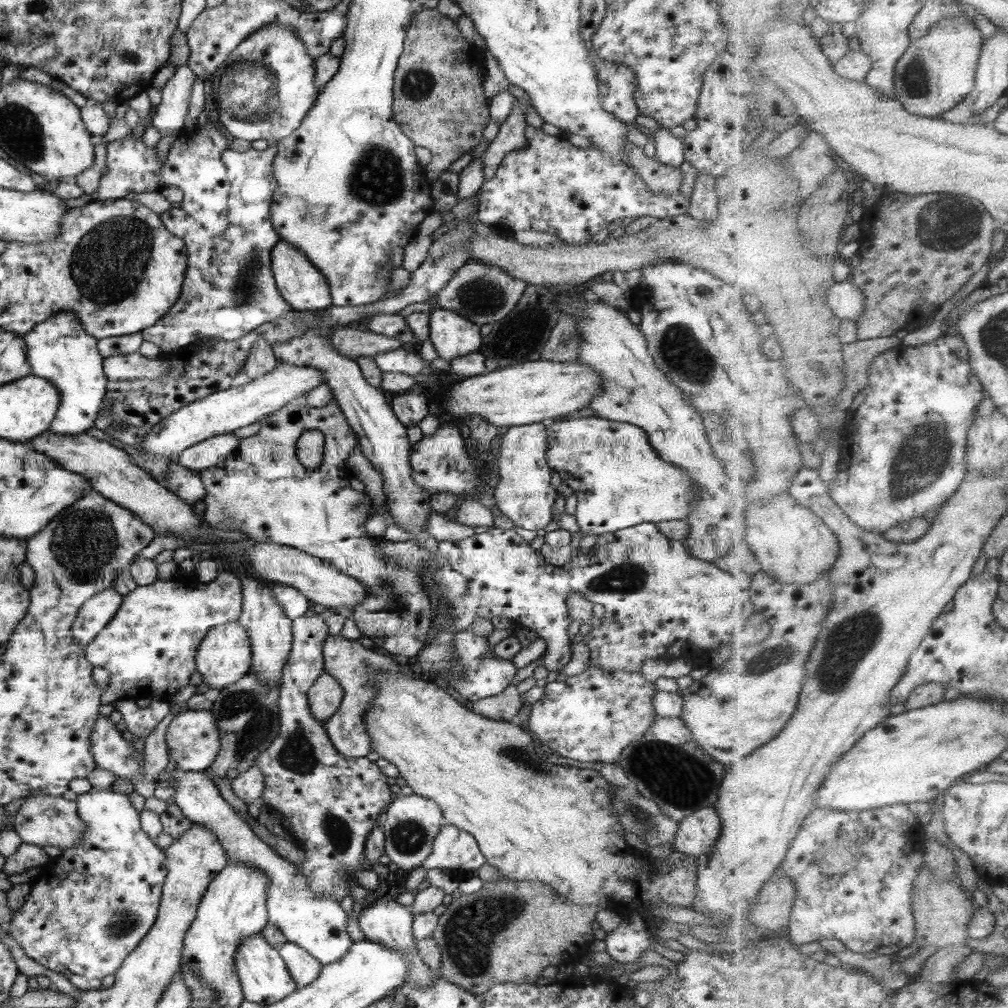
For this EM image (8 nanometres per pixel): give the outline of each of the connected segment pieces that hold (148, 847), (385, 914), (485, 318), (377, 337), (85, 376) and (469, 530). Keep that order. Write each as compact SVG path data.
M92 787L88 792L77 796L75 801L77 802L78 814L85 824L84 833L82 833L82 839L80 839L81 842L74 848L64 850L59 856L52 857L50 861L41 866L42 871L32 882L30 894L26 897L24 904L14 913L13 920L7 925L8 933L16 939L22 950L32 960L46 968L50 968L50 970L54 970L54 972L60 972L79 990L103 988L102 980L104 980L104 977L115 973L120 968L124 959L138 946L138 943L146 936L146 933L157 919L163 882L167 875L166 855L156 845L155 840L150 839L146 832L141 830L138 810L130 803L128 795L126 793L114 792L111 787Z
M381 897L373 904L360 908L360 915L357 919L360 930L364 932L366 939L383 944L383 946L392 947L397 954L400 953L409 962L411 969L405 984L409 984L411 987L431 987L431 984L434 984L440 975L431 972L429 966L420 958L412 930L413 918L414 914L409 907L398 903L396 900L387 900L386 897Z
M468 259L466 264L454 273L448 284L445 284L435 294L432 302L437 306L468 317L476 324L483 325L502 320L516 306L526 285L525 280L513 278L493 264Z
M356 326L334 327L329 337L333 344L332 348L336 348L338 354L354 360L374 358L378 354L396 351L407 346L400 339L360 330Z
M70 311L55 312L49 319L35 324L23 339L31 373L50 380L60 391L57 415L47 431L68 436L86 433L98 416L110 381L104 372L104 356L96 348L99 340Z
M430 511L427 516L425 531L433 536L438 543L458 542L475 535L473 526L450 520L450 518L446 518L446 515L434 511Z

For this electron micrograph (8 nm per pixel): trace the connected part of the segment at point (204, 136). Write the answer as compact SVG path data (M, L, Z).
M214 122L196 125L190 132L180 134L165 159L161 170L161 184L157 188L158 192L168 186L180 188L183 192L180 208L214 234L220 234L228 226L231 184L227 166L222 160L222 153L228 151L228 148L228 140Z

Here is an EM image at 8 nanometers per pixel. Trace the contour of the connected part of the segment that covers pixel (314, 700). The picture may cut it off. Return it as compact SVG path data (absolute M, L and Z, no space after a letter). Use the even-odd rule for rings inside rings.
M324 672L314 681L314 685L308 690L307 696L308 706L312 714L320 722L324 722L340 707L344 690L338 680Z

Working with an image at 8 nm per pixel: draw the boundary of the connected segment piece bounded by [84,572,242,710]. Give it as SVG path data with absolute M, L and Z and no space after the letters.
M220 572L217 578L208 584L202 582L192 581L189 583L176 582L174 580L156 580L156 582L148 586L137 586L137 588L130 592L128 595L123 597L122 605L116 612L113 620L110 620L110 623L94 638L90 641L90 644L85 646L85 657L93 664L93 666L101 666L108 671L110 674L110 682L106 689L100 690L100 702L102 705L109 705L114 702L114 700L134 700L135 702L141 697L147 698L162 698L164 701L171 703L171 710L177 710L181 708L182 710L186 709L186 703L183 704L174 704L174 697L178 691L181 691L186 685L188 685L188 680L190 676L196 672L196 663L195 656L200 646L202 640L206 637L206 634L210 632L213 627L222 626L222 624L230 624L230 622L238 622L240 618L242 606L242 583L238 580L238 576L230 574L230 572Z

